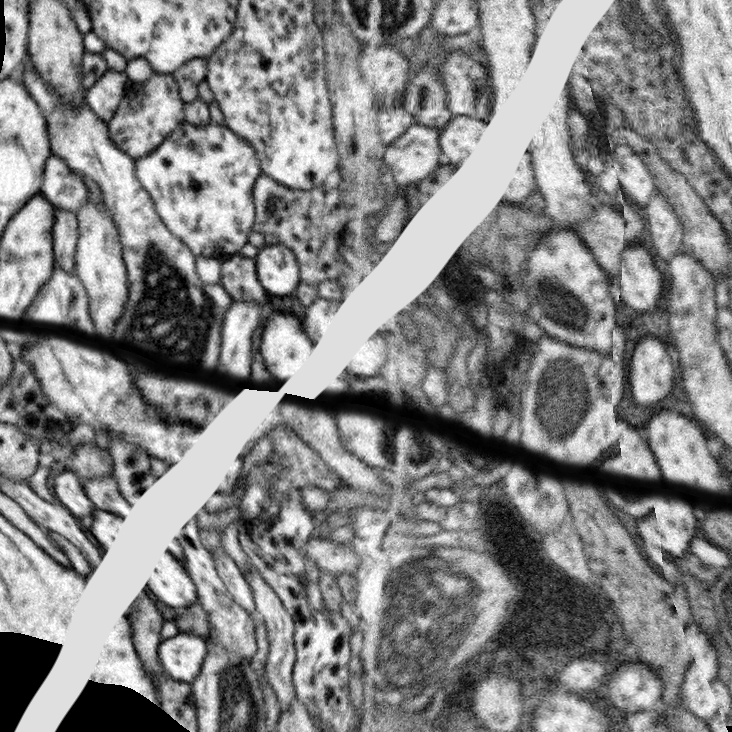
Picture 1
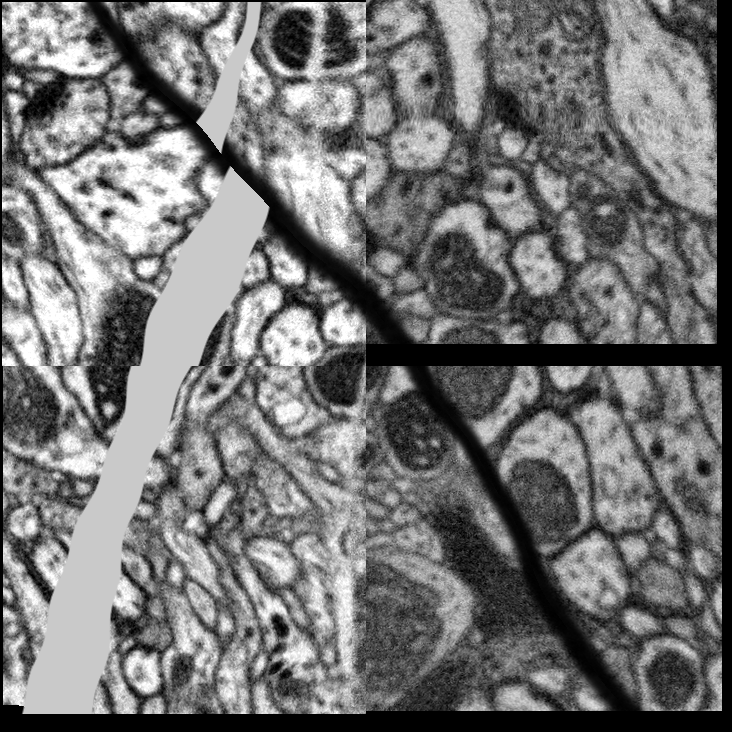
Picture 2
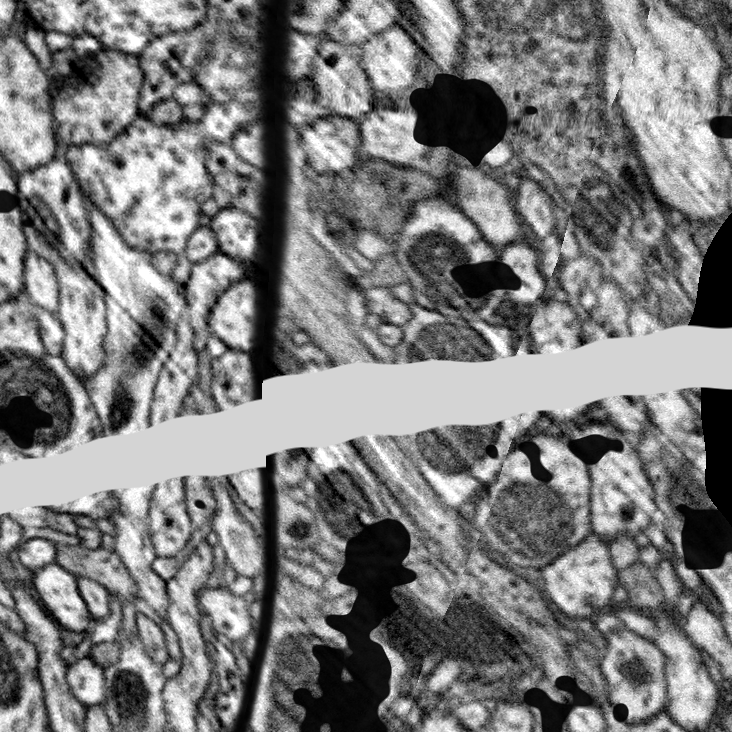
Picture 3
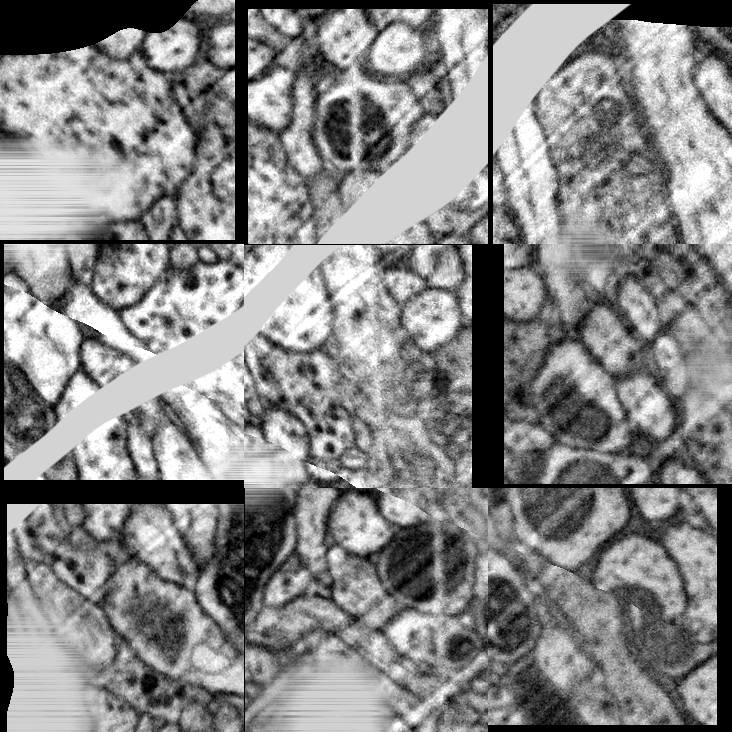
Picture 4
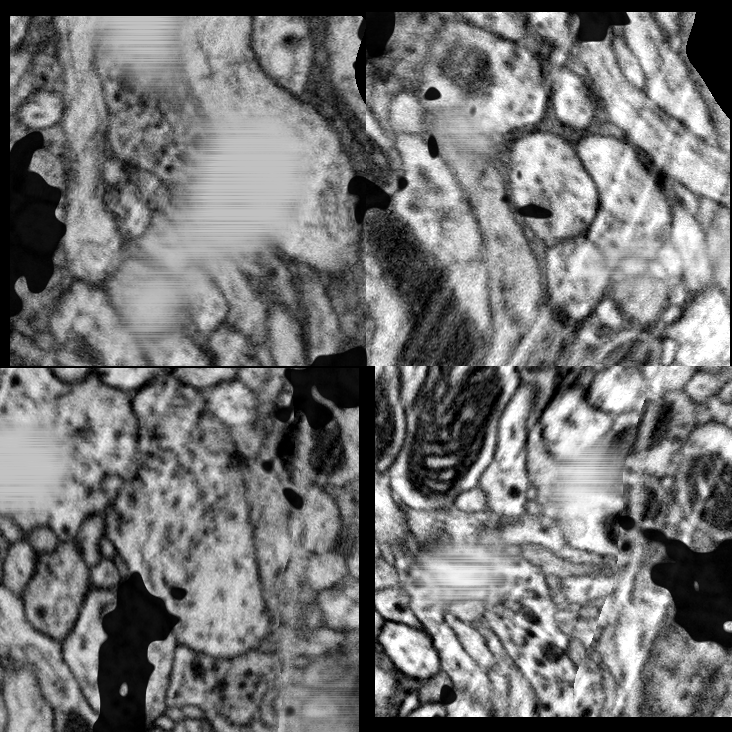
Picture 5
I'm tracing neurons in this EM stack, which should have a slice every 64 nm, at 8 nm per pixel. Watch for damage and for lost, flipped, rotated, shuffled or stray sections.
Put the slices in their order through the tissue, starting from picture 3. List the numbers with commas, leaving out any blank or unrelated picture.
3, 2, 4, 1, 5

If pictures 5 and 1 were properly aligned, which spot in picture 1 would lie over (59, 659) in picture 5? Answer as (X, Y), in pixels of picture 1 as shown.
(138, 174)

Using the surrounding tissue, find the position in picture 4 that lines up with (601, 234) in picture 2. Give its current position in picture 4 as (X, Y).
(696, 371)

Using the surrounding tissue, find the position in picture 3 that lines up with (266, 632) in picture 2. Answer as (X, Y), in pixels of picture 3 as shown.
(216, 673)

